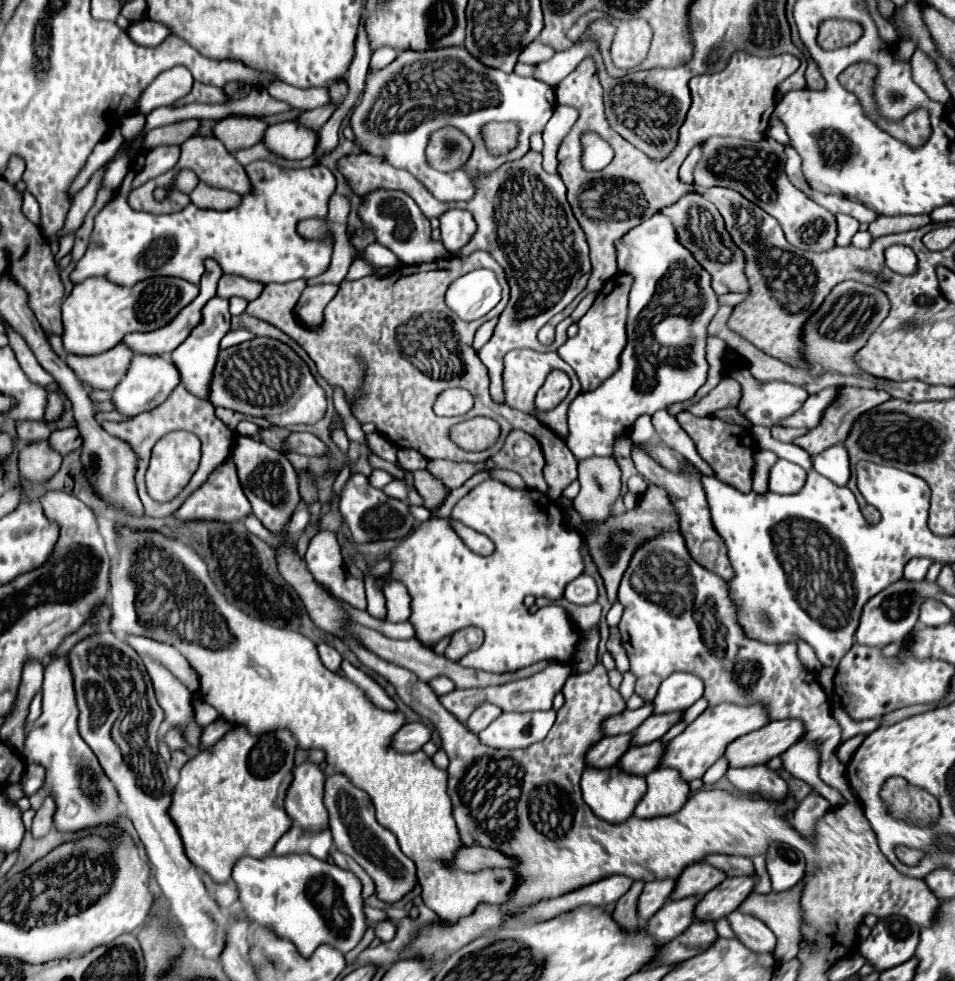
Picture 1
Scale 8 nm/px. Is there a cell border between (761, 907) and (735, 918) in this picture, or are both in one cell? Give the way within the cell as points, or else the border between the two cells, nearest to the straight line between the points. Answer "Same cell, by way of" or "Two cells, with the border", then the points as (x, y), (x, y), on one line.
Two cells, with the border (738, 912), (760, 919), (771, 929), (777, 938), (776, 947), (772, 953)

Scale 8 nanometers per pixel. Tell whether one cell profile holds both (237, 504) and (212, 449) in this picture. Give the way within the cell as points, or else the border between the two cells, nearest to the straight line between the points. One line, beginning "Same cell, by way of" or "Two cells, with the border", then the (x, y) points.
Two cells, with the border (174, 514), (209, 478), (209, 475), (230, 456)

